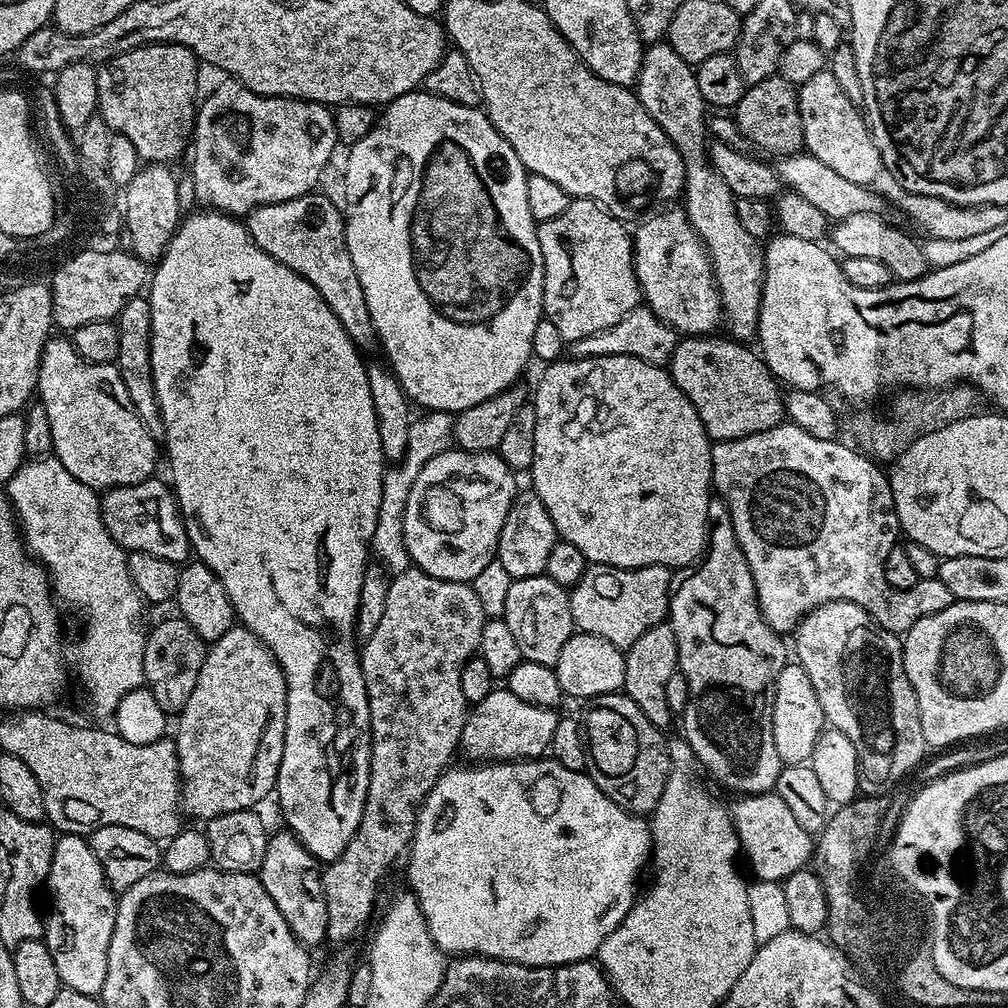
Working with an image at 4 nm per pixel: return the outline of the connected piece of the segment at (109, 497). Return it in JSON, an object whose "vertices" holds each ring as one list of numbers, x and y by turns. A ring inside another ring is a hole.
{"vertices":[[159,478,143,480,134,486,109,488,100,496,100,517,114,542,125,552,154,554,157,558,166,558,178,566,193,555,192,543,188,540,188,531,184,525,176,497,169,485]]}

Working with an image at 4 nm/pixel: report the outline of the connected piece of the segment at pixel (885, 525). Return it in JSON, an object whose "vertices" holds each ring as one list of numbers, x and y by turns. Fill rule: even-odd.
{"vertices":[[785,422,765,432,755,432,737,440,722,440,713,443,712,486,715,495,724,500,730,510,730,518,734,522,734,534,738,538,738,546,742,546,746,566,750,566,750,574,754,578,756,597,758,598,758,606,762,610,762,618,775,632,781,634,795,633,796,627,799,626,801,618,806,613,814,611,818,606,822,606,831,600,854,602,858,606,862,606,862,610,866,610,866,614,878,626,897,634,909,632,914,626,914,622,918,622,930,614,938,614,938,610,946,610,946,606,954,603,952,595,950,590,946,590,946,586,942,586,942,582,938,578,934,580,917,580,914,586,910,586,906,590,898,590,894,586,890,586,890,582,886,582,886,574,884,573,886,554,890,554,890,550,897,547,898,540,896,540,896,536,898,537,900,526,896,517,892,487,885,469,883,472,880,469,883,467,877,461,869,458,863,451,857,450,855,447,853,447,854,449,847,448,846,445,840,443,839,439,823,440,822,438,814,438,810,434,806,434,806,430,802,430,797,424,791,422]]}

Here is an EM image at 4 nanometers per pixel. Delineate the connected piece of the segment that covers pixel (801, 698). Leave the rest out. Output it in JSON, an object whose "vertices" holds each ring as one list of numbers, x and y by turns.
{"vertices":[[795,662,785,663,776,679,774,706,772,707,774,746,778,746,778,758,781,765,811,761,814,742,825,727,826,721,822,714,822,706,818,702,818,694,814,694,814,686,810,686,810,678,806,670,802,670]]}

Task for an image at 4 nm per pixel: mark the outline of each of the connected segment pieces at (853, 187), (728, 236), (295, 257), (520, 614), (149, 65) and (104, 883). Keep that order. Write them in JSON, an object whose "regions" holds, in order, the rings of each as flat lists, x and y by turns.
{"regions":[[[806,150,795,152,792,156,782,156,775,161,774,169,780,175,781,185,789,192,797,192,810,206,818,206,822,214,826,214,829,221,845,220,850,214,883,213,886,201,879,191,863,184,855,184,847,178,841,178,830,166,818,162]],[[652,42,644,49,644,57,640,63,640,73,636,75,636,83,634,85,636,97,642,102,642,106,646,110,646,114,650,114,650,118,654,118,654,122,658,122,658,126,666,134,666,138,670,138,670,142,674,142,674,146,678,150,678,154,684,159,684,191,682,193,682,207,688,214,688,221,692,223,692,229,700,236,700,241,704,243,704,248,708,251,708,257,712,263,712,273,716,275,716,288,720,291,720,307,722,309,722,324,726,329,727,335,737,342,748,342,757,335,756,327,760,321,760,287,764,284,764,249,761,241,755,240,750,234,746,234,746,230,742,227,742,222,738,222,738,214,736,213,736,200,732,195,730,186,726,186,726,182,722,182,722,178,712,169,712,164,708,160,708,145,710,143,710,133,706,123,706,105,702,94,698,90,698,82,693,65,687,64,678,53,672,49,666,42]],[[309,194,299,196,286,202,277,204,263,204,248,213,246,223,248,232,254,238,254,242,266,254,270,254,282,266,290,266,294,274,306,278,318,294,322,294,322,302,334,310,338,322,346,330,346,334,356,343,356,347,367,350,371,344,377,343,376,331,370,322,370,310,366,310,366,298,362,294,362,282,358,282,358,273,354,271,354,262,350,262,350,250,346,250,346,238,344,237,344,213,328,196,316,196]],[[547,574,512,580,504,592,502,619,518,641,521,657,530,662,554,666,562,646,572,637,574,625,570,614,570,592]],[[167,42,143,44,141,48,116,56,108,63,99,65,96,73,98,115,104,119,106,126,112,129,115,135,125,136,130,138,130,142,134,142,136,156,142,158,141,161,157,164,173,162,172,160,178,159,183,152,185,155,190,144,194,105,197,103,196,67,198,61,191,50,181,44]],[[57,835,46,888,47,891,52,891,52,913,47,913,46,916,43,942,50,950,50,958,54,958,54,966,58,966,61,985,70,991,78,991,79,994,99,997,102,986,106,982,106,962,110,950,110,938,114,934,117,897,98,858,94,858,94,850,83,835]]]}

